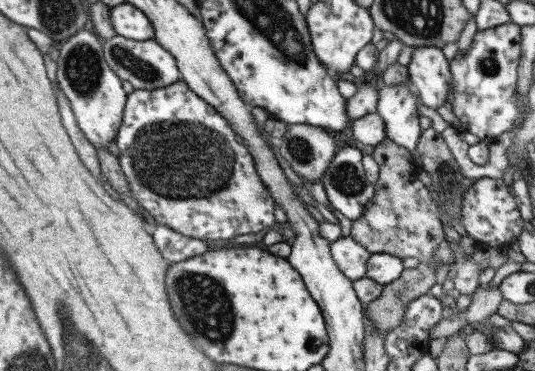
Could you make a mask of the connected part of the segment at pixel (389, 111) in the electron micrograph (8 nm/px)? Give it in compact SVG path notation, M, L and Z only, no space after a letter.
M408 80L378 89L376 112L384 124L384 138L410 154L415 151L422 131L419 128L417 99L416 91Z

